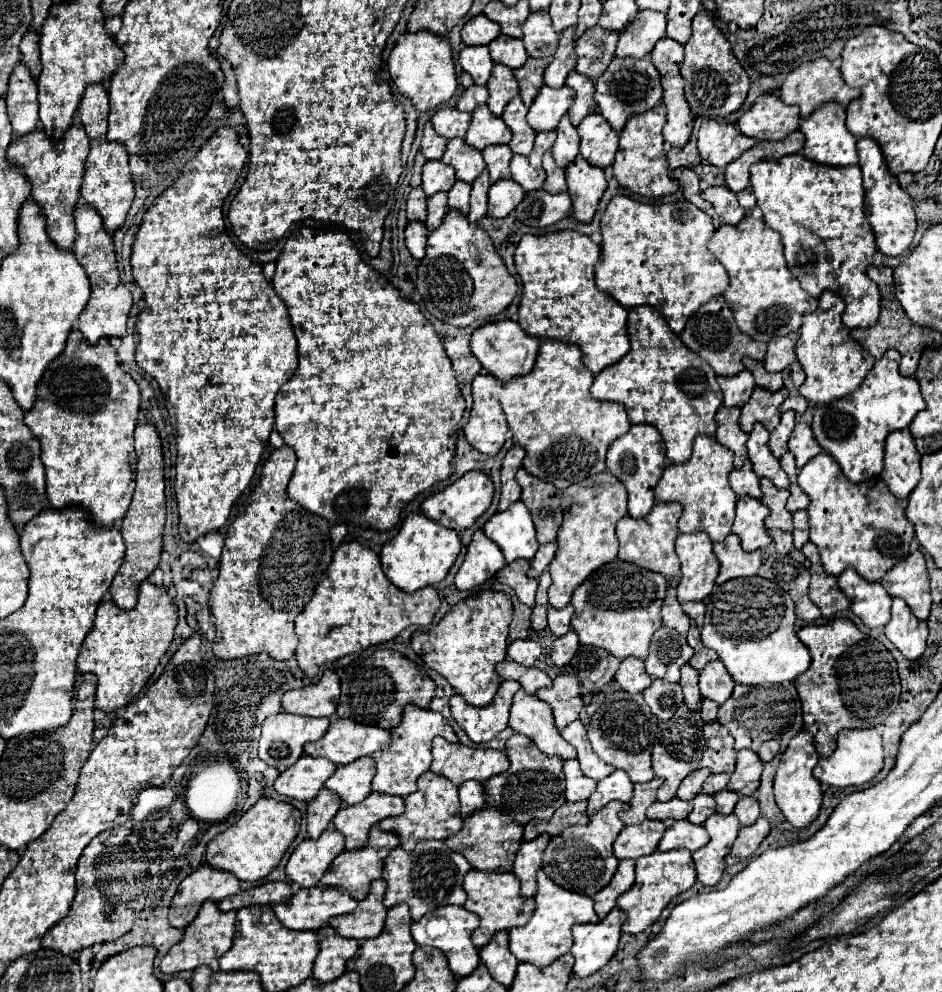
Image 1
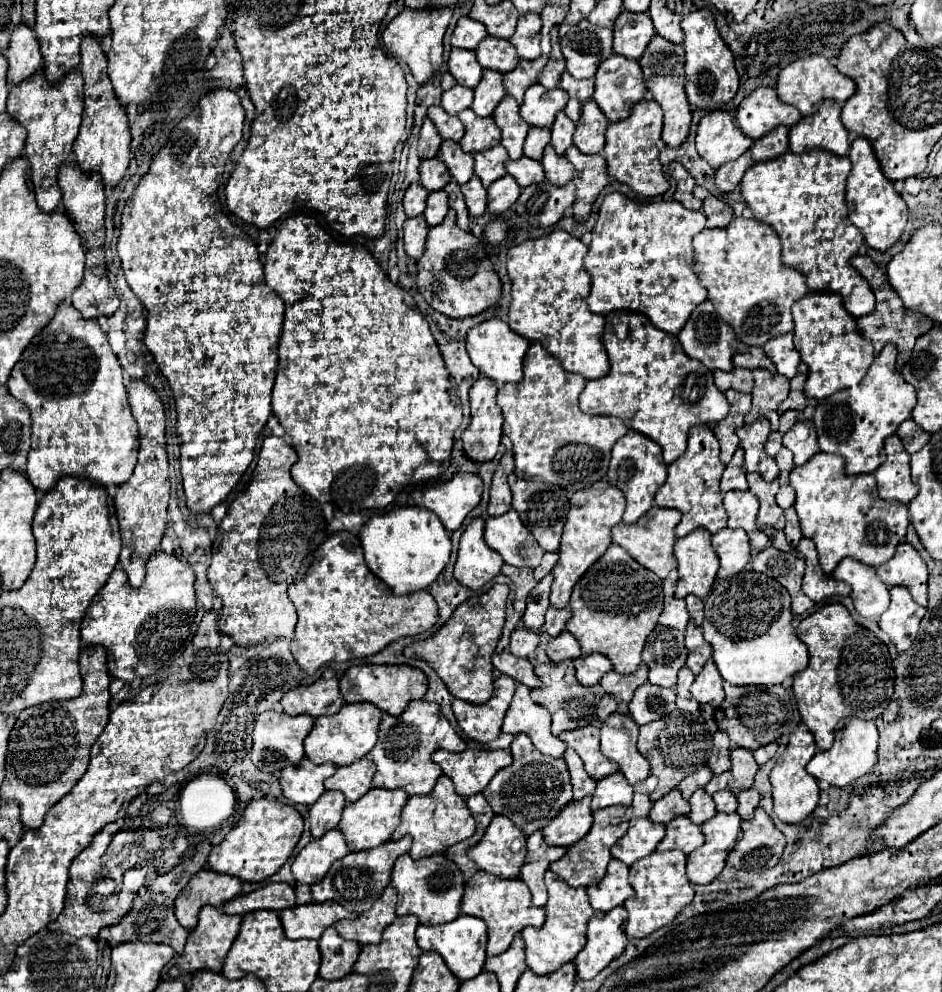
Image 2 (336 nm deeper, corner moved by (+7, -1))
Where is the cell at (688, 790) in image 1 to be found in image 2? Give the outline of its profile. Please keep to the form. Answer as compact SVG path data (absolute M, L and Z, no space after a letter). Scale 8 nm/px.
M703 766L701 770L697 770L697 772L689 774L687 778L683 778L683 780L681 780L681 784L679 784L677 788L681 790L683 798L691 798L691 794L693 794L695 790L703 788L711 778L713 778L713 772L711 772L707 766Z

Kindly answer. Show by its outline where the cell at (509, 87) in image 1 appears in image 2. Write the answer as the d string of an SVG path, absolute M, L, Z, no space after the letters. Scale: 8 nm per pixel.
M483 70L483 78L473 88L473 92L475 92L475 100L471 104L471 110L479 116L491 116L497 104L505 96L503 74L497 70Z

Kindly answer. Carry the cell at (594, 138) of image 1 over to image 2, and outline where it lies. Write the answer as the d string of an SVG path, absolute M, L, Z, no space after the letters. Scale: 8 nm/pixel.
M593 100L585 102L585 106L581 108L581 118L575 128L573 144L585 154L599 154L605 146L607 124L609 122L605 120L597 104Z

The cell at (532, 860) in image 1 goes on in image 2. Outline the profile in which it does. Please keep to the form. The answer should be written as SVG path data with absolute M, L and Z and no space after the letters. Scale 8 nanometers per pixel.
M535 832L527 838L527 858L521 868L521 880L529 886L535 906L547 904L547 888L543 876L549 870L549 864L559 860L565 852L567 850L561 846L549 846L541 832Z

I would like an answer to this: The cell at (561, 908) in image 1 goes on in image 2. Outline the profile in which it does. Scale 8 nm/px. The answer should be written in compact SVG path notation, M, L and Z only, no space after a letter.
M551 870L545 874L545 884L549 890L549 900L547 900L547 920L543 924L543 928L533 928L527 926L521 936L525 938L527 944L527 966L531 972L543 976L549 972L555 972L559 966L563 966L569 960L575 960L575 956L585 948L587 942L587 922L593 916L603 916L603 912L593 910L589 900L587 900L587 892L585 888L573 888L567 882L563 882L561 878L557 878L557 874L553 874Z

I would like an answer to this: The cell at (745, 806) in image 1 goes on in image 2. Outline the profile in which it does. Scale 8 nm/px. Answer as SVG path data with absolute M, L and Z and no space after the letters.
M749 788L749 790L745 790L745 792L739 792L739 794L737 794L737 800L739 800L737 814L739 814L743 820L749 820L749 818L753 818L753 810L759 806L761 794L759 794L755 788Z

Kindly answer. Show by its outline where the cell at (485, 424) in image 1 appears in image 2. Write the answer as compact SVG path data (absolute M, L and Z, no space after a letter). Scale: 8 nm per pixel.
M479 378L471 390L471 422L463 430L463 450L475 462L489 462L495 458L503 434L503 414L497 406L497 386L489 378Z

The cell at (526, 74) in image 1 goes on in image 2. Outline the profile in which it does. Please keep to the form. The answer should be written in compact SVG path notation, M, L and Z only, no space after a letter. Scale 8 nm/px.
M539 56L537 60L519 60L517 70L511 70L509 74L503 74L503 84L509 96L517 100L517 104L523 102L523 94L529 86L537 82L537 74L545 68L547 56Z

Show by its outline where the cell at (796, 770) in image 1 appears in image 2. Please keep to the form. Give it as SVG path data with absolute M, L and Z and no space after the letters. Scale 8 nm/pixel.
M797 726L797 730L793 730L791 736L789 736L789 744L787 744L785 752L781 754L781 758L775 762L775 766L771 770L773 810L779 816L779 820L783 820L787 824L799 824L819 804L817 780L811 774L807 774L807 770L805 770L807 762L813 758L815 752L817 752L817 746L815 746L813 734L805 726Z

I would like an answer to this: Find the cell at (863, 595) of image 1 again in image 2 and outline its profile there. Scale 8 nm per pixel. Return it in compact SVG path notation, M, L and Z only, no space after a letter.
M845 558L833 572L833 578L851 584L855 610L865 618L877 618L889 608L889 588L877 578L873 566Z

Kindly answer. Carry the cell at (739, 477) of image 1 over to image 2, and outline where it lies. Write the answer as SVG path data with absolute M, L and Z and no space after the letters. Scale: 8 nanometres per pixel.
M739 448L733 454L733 460L727 464L723 478L721 478L721 490L729 492L729 490L747 490L747 470L743 466L743 450Z

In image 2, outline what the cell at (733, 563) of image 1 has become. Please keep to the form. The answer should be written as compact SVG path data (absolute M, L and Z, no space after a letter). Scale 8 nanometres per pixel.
M723 528L721 532L713 534L713 548L721 560L719 578L729 578L741 572L747 562L751 560L751 546L745 530L731 530Z

